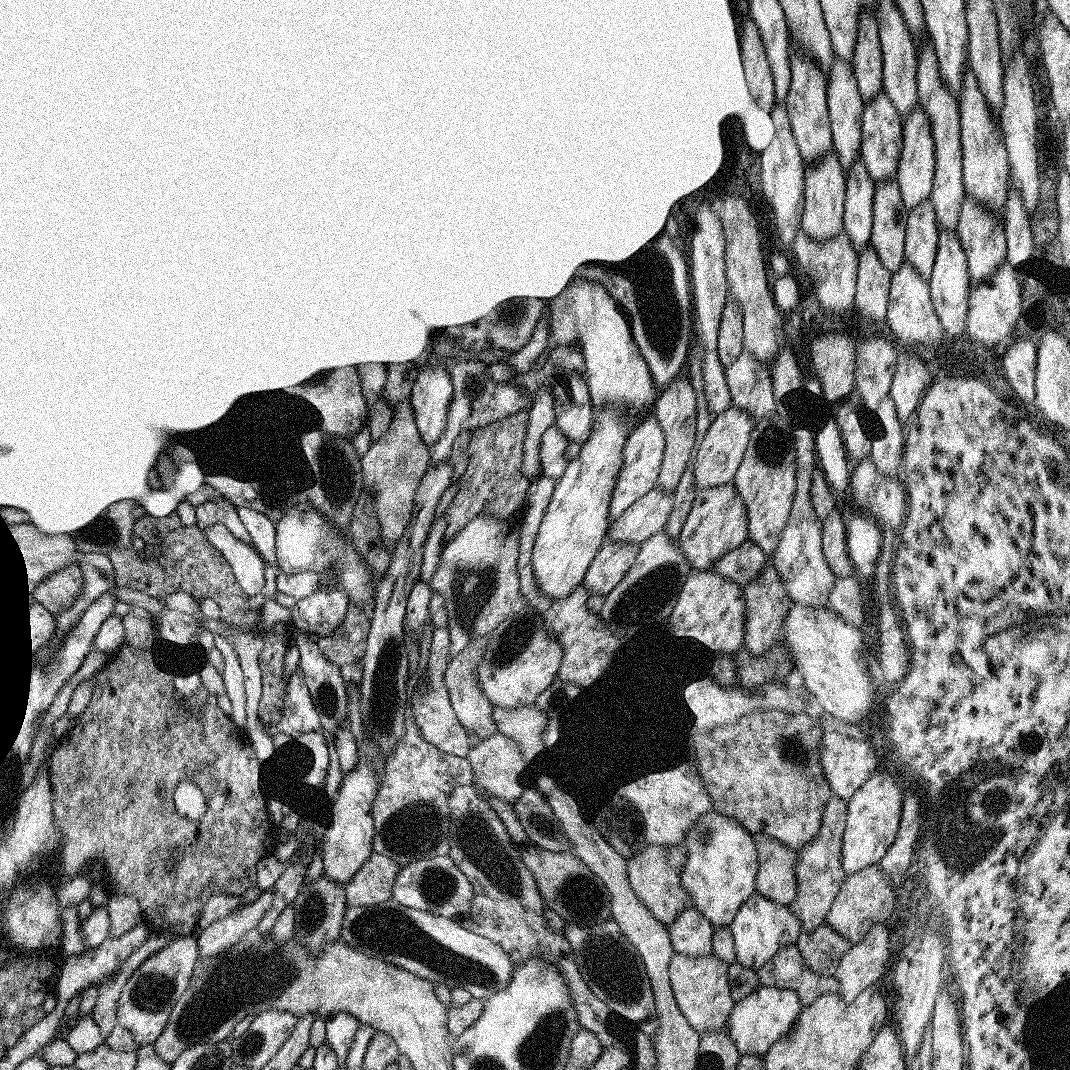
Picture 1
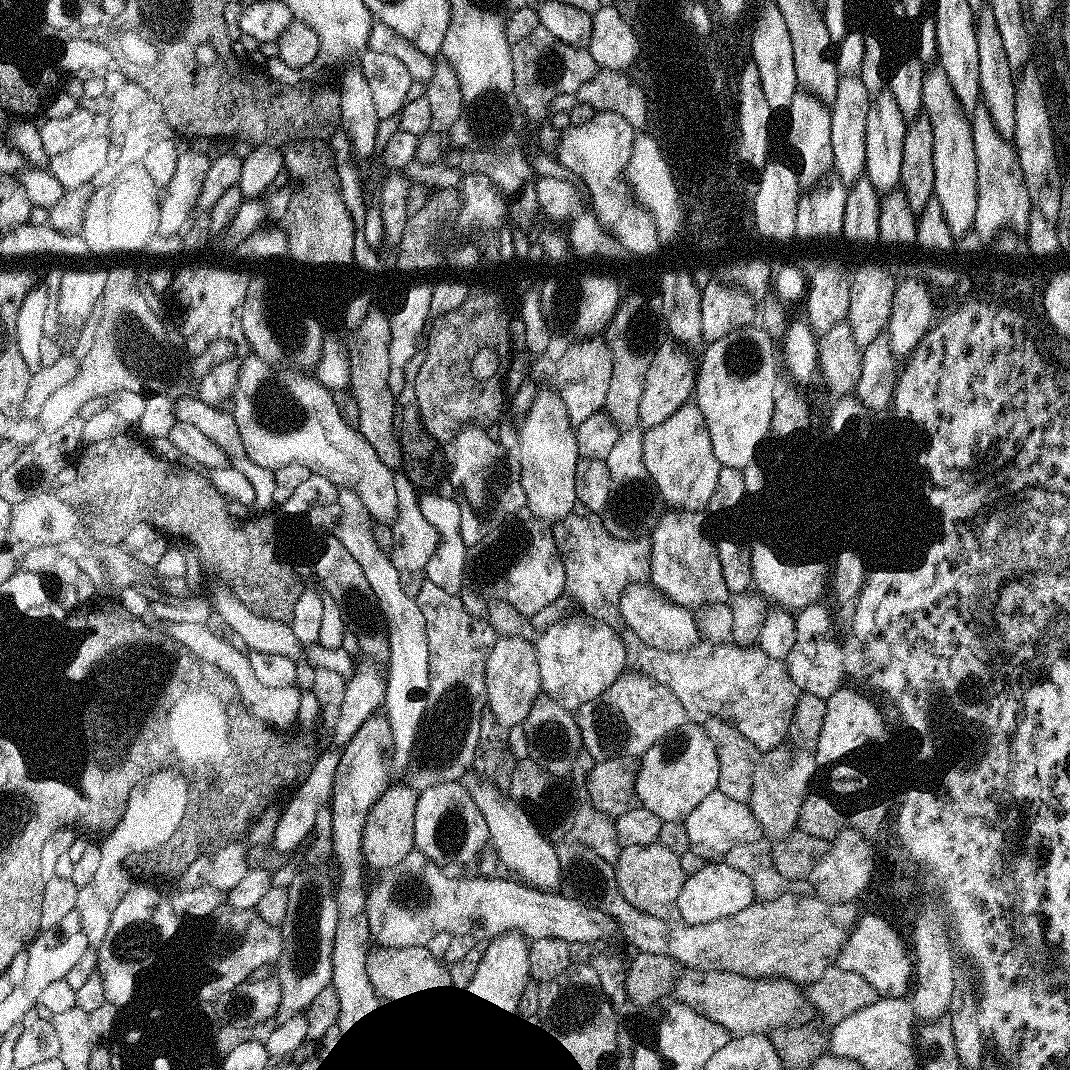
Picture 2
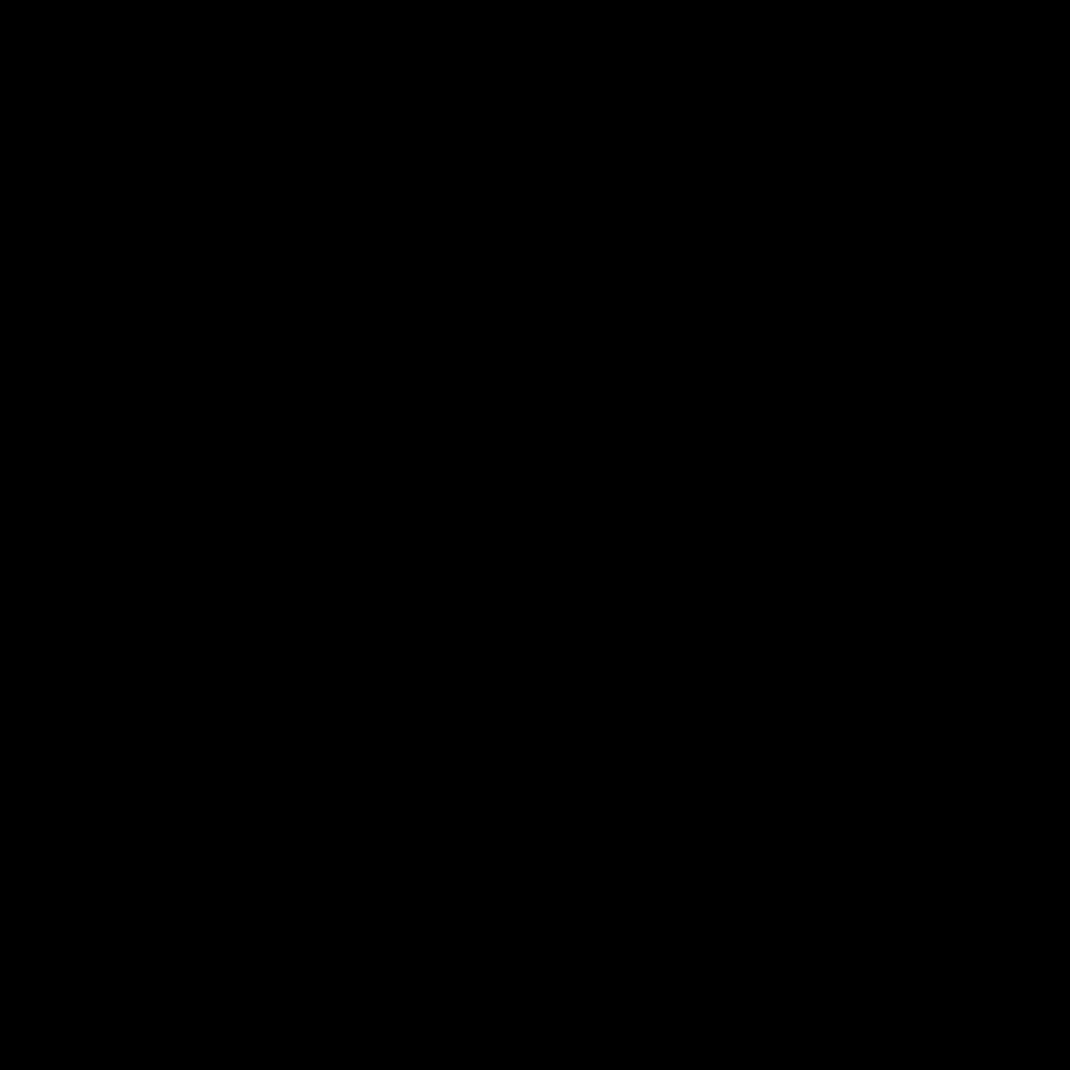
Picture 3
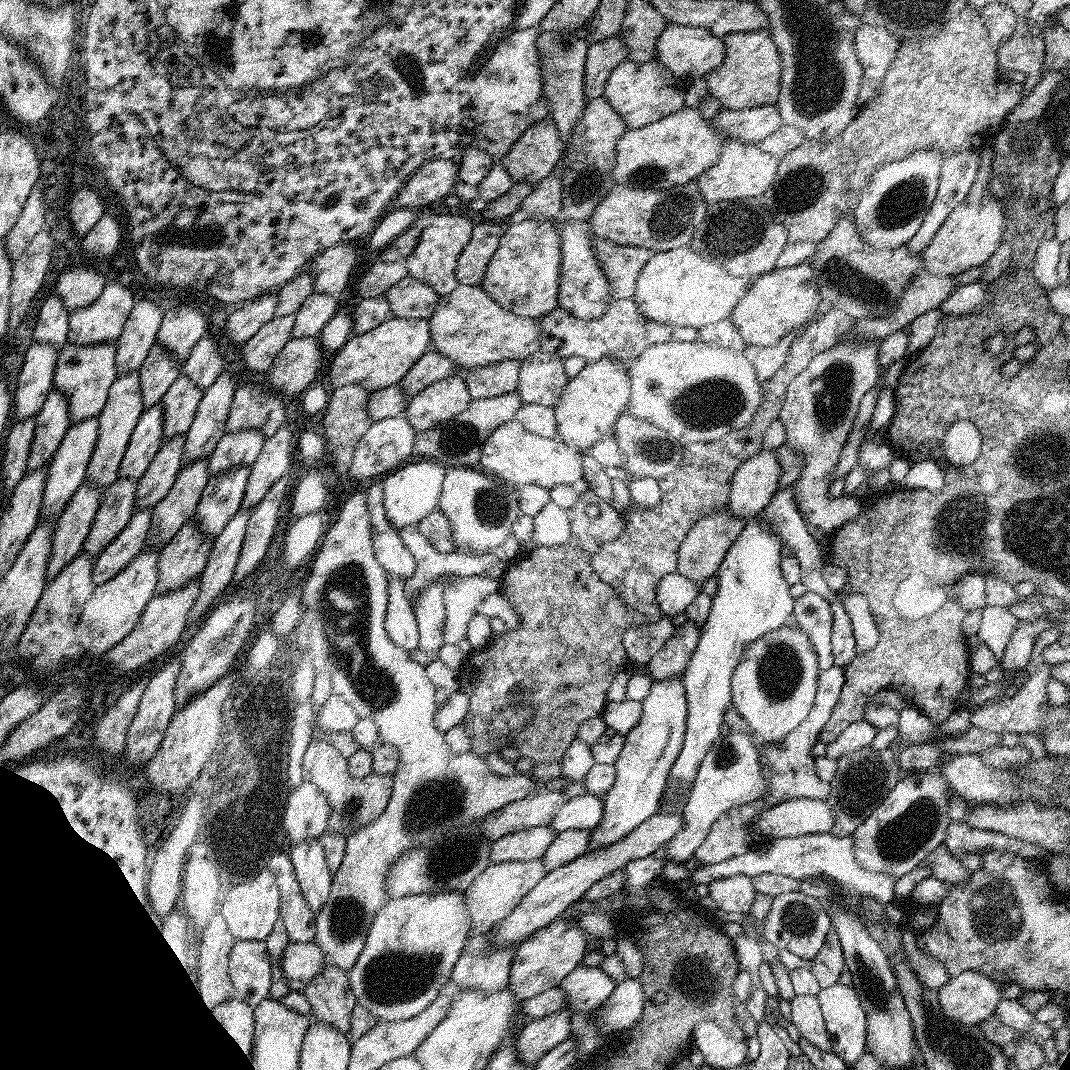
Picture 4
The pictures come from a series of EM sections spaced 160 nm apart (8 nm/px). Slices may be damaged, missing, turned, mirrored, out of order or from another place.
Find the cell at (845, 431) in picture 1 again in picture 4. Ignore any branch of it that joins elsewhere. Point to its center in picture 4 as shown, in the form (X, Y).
(313, 314)

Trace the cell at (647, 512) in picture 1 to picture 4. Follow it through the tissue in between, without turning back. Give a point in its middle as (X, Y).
(536, 418)

